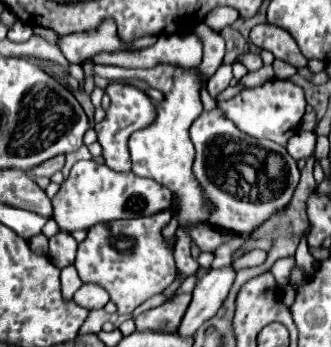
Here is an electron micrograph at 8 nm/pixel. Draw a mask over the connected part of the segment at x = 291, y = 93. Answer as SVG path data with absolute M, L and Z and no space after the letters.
M272 79L266 81L264 85L240 91L236 97L218 103L218 107L224 111L224 117L230 119L246 135L252 135L256 139L270 139L278 145L286 145L288 139L298 131L298 125L304 115L306 99L304 99L304 91L292 81Z

